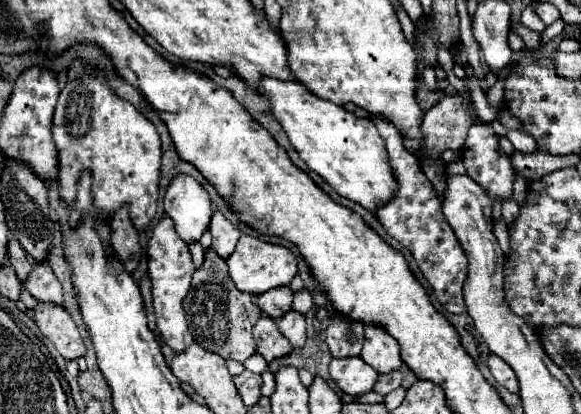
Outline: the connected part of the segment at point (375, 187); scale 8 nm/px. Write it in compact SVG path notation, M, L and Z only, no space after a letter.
M262 78L260 92L270 100L276 120L286 130L300 158L342 198L348 198L362 208L376 212L396 196L398 184L388 162L386 144L370 118L356 118L342 106L314 96L298 80L282 82Z

